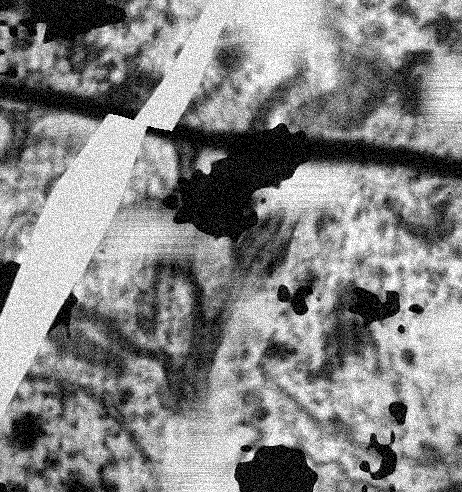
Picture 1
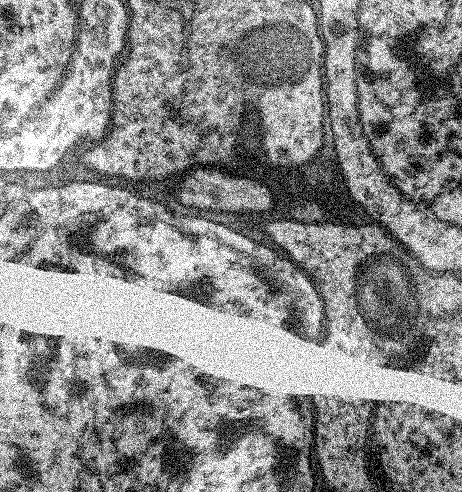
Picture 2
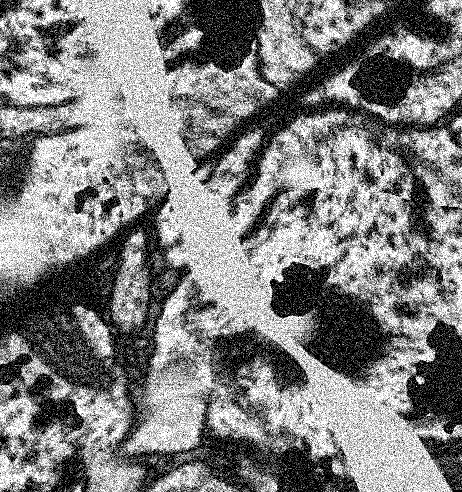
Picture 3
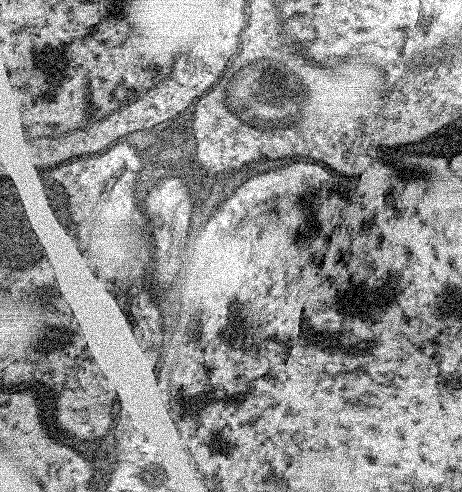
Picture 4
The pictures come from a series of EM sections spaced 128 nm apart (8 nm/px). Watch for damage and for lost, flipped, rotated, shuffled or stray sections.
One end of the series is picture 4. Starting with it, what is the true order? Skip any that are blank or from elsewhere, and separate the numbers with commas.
4, 2, 1, 3

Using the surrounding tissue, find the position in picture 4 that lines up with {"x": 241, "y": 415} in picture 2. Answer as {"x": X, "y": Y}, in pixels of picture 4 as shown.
{"x": 353, "y": 222}

